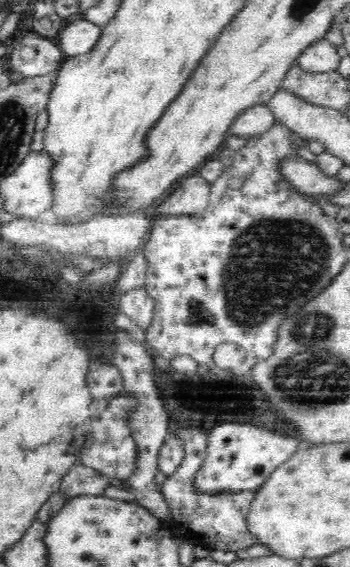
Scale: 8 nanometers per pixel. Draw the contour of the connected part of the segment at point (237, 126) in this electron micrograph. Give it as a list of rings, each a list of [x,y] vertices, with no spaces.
[[[258,104],[246,109],[229,125],[229,130],[239,137],[255,137],[270,129],[276,119],[266,104]]]

